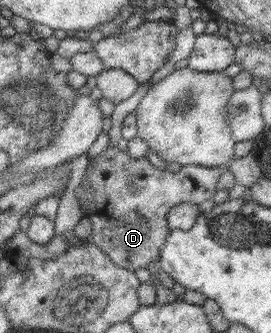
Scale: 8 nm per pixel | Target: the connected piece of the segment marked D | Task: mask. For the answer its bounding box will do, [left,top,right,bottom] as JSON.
[62,146,229,271]

